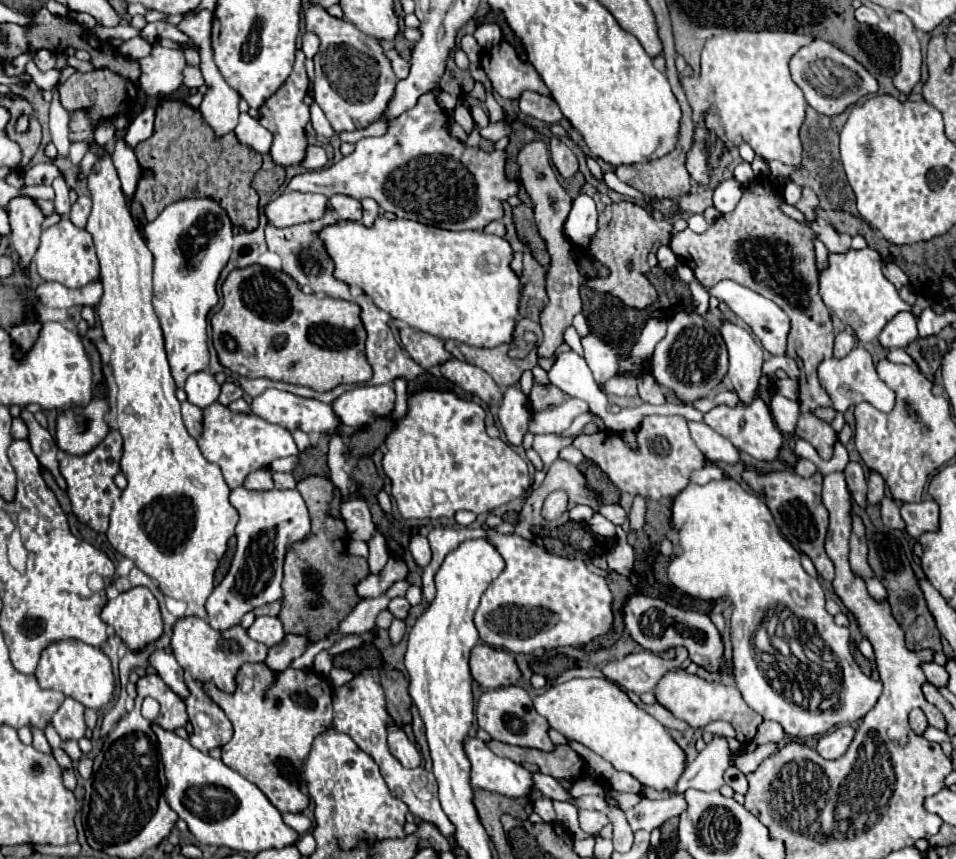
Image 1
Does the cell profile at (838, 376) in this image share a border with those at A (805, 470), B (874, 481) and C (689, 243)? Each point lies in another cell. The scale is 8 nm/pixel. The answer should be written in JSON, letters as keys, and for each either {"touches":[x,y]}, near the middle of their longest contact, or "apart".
{"A":"apart","B":"apart","C":{"touches":[821,384]}}

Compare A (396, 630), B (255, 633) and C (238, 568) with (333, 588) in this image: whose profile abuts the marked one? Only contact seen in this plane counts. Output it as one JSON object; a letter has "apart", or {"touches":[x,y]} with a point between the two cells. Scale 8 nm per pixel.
{"A":"apart","B":{"touches":[281,623]},"C":{"touches":[295,541]}}

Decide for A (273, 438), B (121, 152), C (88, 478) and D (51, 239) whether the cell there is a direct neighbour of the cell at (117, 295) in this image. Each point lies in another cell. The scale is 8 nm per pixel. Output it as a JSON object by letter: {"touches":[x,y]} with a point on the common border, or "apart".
{"A":{"touches":[213,463]},"B":{"touches":[119,178]},"C":{"touches":[122,449]},"D":{"touches":[95,251]}}

